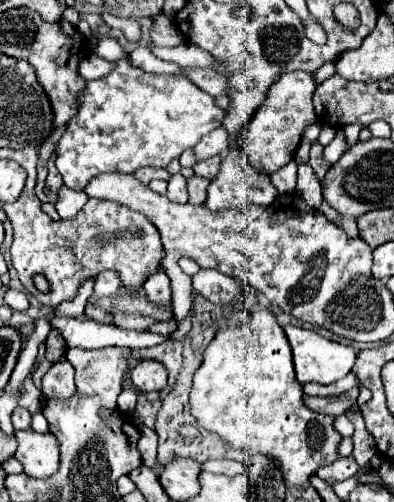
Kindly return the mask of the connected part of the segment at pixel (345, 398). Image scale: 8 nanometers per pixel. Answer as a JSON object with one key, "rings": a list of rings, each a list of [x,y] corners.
{"rings":[[[352,388],[340,396],[328,396],[328,398],[320,398],[320,396],[304,396],[304,404],[312,410],[316,410],[318,414],[328,414],[328,416],[340,416],[344,414],[344,408],[350,408],[352,404],[356,404],[358,398],[358,388]]]}

